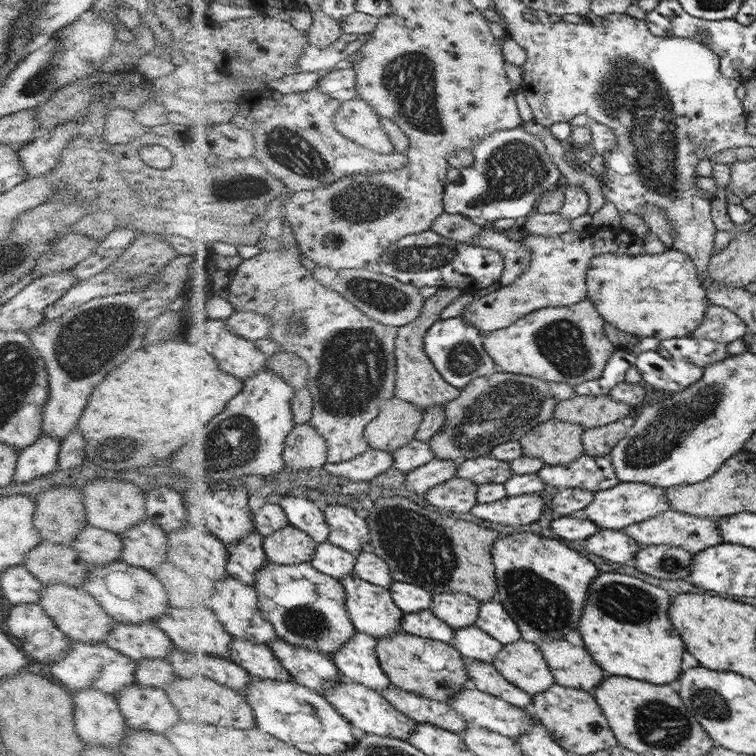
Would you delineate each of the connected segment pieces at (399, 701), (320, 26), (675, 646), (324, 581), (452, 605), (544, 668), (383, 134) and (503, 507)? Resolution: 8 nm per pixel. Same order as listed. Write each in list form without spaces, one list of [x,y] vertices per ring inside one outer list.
[[[391,684],[382,690],[382,694],[404,714],[418,722],[428,722],[450,732],[460,733],[468,724],[449,703],[432,700],[421,694],[404,690],[396,684]]]
[[[324,9],[309,12],[309,25],[311,43],[322,49],[338,44],[338,40],[346,34],[342,21],[328,15]]]
[[[600,572],[590,584],[587,600],[579,623],[582,640],[608,674],[668,685],[680,676],[686,648],[668,618],[673,601],[665,589],[626,574]]]
[[[312,562],[270,563],[258,574],[255,586],[267,617],[290,644],[312,648],[330,656],[349,643],[359,630],[350,614],[347,589],[340,579],[320,572]]]
[[[440,592],[431,608],[450,628],[472,626],[480,614],[481,601],[464,592]]]
[[[522,638],[503,646],[492,664],[506,680],[533,696],[556,682],[539,646]]]
[[[359,98],[343,102],[336,114],[337,129],[358,144],[382,154],[396,152],[390,135],[382,126],[382,117],[370,102]]]
[[[534,493],[508,496],[494,502],[476,504],[469,513],[491,523],[516,527],[537,522],[543,511],[544,499],[538,493]]]

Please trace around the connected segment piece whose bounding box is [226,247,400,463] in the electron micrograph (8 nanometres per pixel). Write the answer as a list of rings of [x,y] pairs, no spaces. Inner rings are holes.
[[[298,247],[263,249],[259,255],[244,260],[230,274],[233,281],[226,292],[226,298],[235,304],[237,312],[266,315],[274,323],[270,337],[281,343],[284,351],[292,350],[312,364],[308,387],[315,398],[315,409],[310,423],[327,438],[329,462],[346,462],[371,449],[365,432],[369,424],[381,414],[382,404],[397,396],[397,340],[400,328],[373,320],[341,292],[327,287],[313,275],[312,270],[304,266],[303,256],[303,250]],[[292,321],[307,324],[307,329],[302,335],[293,334],[294,330],[290,331]]]

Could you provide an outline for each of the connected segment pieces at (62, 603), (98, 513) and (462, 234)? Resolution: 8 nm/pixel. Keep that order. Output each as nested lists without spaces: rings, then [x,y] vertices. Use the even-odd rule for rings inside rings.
[[[43,584],[38,604],[56,623],[56,626],[73,641],[105,642],[113,625],[116,623],[100,603],[82,586],[72,584]]]
[[[120,477],[93,480],[84,485],[81,493],[87,523],[101,530],[120,536],[121,532],[138,525],[146,518],[145,492],[132,482],[122,481]]]
[[[443,212],[434,223],[433,230],[443,237],[471,244],[483,231],[484,227],[474,224],[467,216]]]

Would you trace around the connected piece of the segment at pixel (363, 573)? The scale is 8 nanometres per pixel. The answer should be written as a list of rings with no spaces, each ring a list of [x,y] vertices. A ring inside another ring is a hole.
[[[369,549],[361,552],[358,556],[358,562],[355,568],[355,573],[363,580],[372,582],[376,585],[381,585],[383,588],[392,587],[395,579],[392,576],[391,564],[384,560],[378,553]]]

